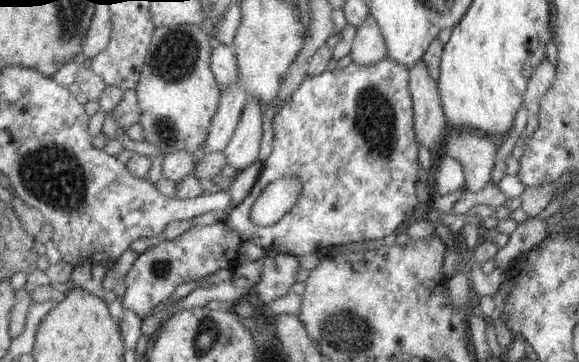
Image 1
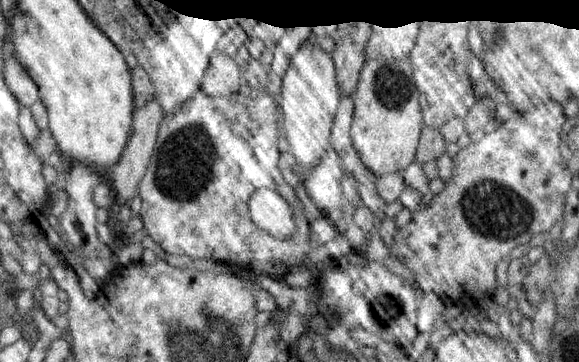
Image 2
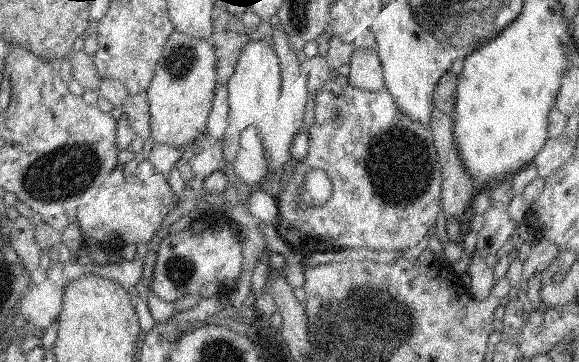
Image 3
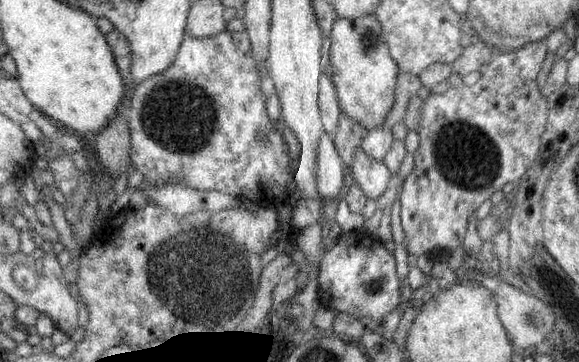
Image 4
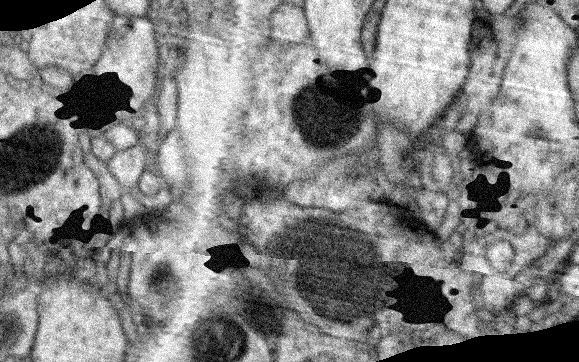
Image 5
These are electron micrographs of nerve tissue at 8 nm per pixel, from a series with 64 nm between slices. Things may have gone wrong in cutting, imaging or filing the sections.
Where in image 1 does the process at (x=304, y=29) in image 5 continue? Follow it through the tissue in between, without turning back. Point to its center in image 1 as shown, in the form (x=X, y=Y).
(x=368, y=48)

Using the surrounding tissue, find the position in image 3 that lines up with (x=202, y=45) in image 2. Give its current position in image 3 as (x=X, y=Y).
(x=388, y=38)

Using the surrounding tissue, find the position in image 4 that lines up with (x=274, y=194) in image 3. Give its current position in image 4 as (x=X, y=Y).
(x=299, y=196)

